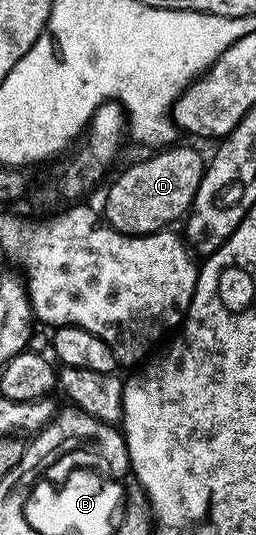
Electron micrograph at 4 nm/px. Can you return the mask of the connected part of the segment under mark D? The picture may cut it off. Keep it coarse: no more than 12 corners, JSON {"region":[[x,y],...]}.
{"region":[[188,146],[126,167],[103,221],[153,234],[187,215],[206,158]]}

